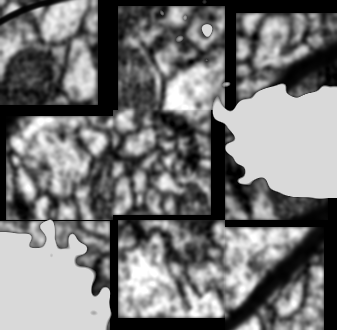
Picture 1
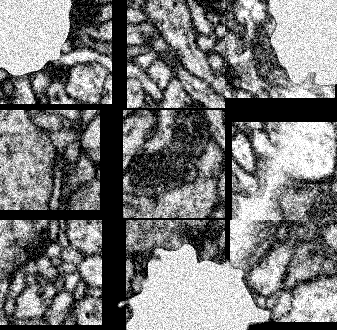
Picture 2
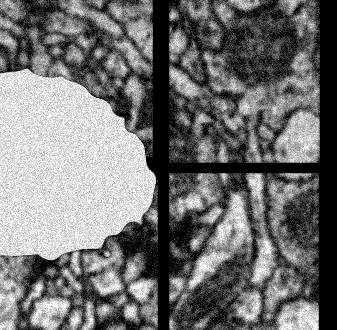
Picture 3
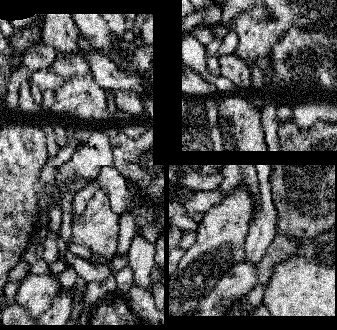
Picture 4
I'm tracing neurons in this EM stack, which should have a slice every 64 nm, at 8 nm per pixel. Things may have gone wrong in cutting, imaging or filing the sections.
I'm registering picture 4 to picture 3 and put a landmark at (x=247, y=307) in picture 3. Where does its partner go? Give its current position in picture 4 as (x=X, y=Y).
(x=249, y=273)

